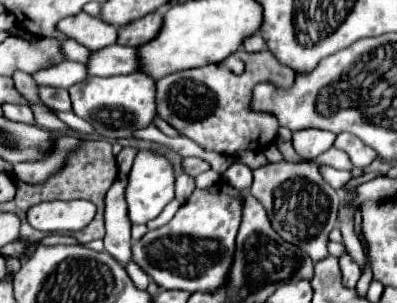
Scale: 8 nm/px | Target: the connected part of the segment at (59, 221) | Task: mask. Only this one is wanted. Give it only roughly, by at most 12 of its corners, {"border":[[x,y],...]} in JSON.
{"border":[[85,200],[43,202],[29,210],[37,230],[75,232],[95,216]]}

